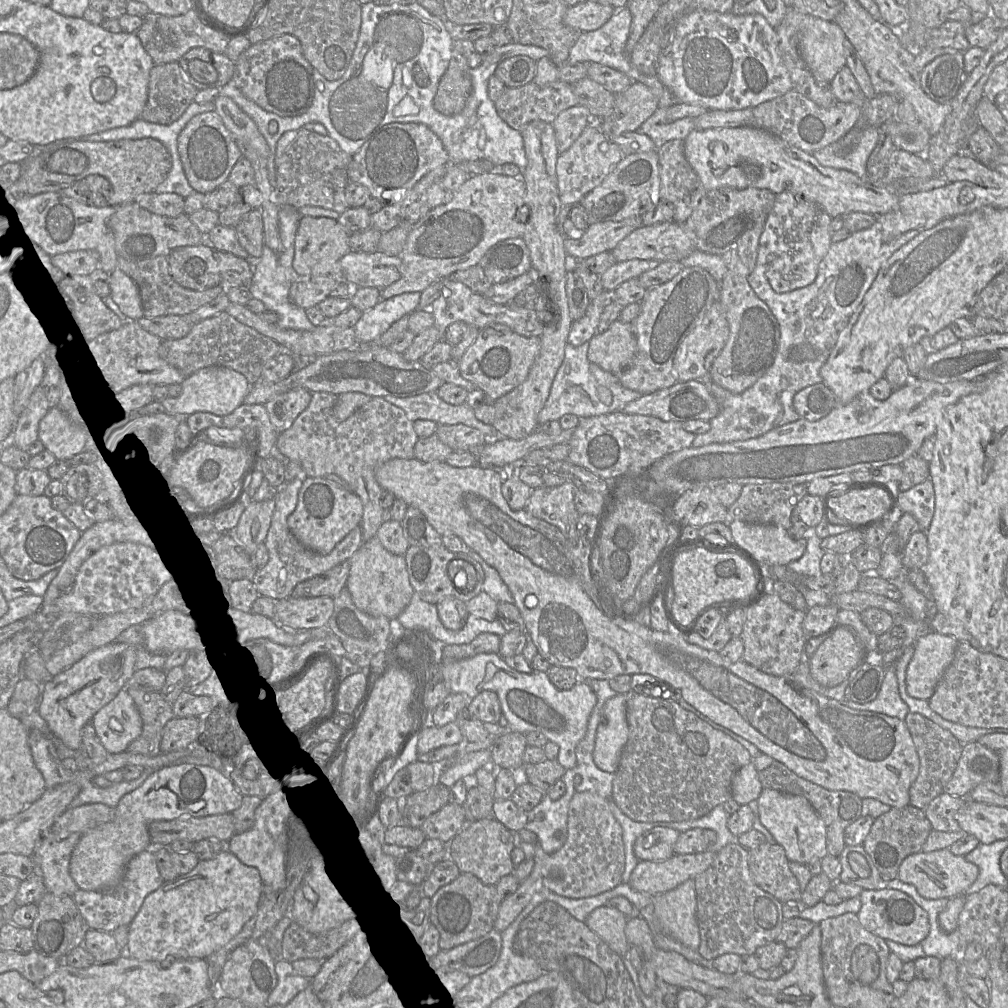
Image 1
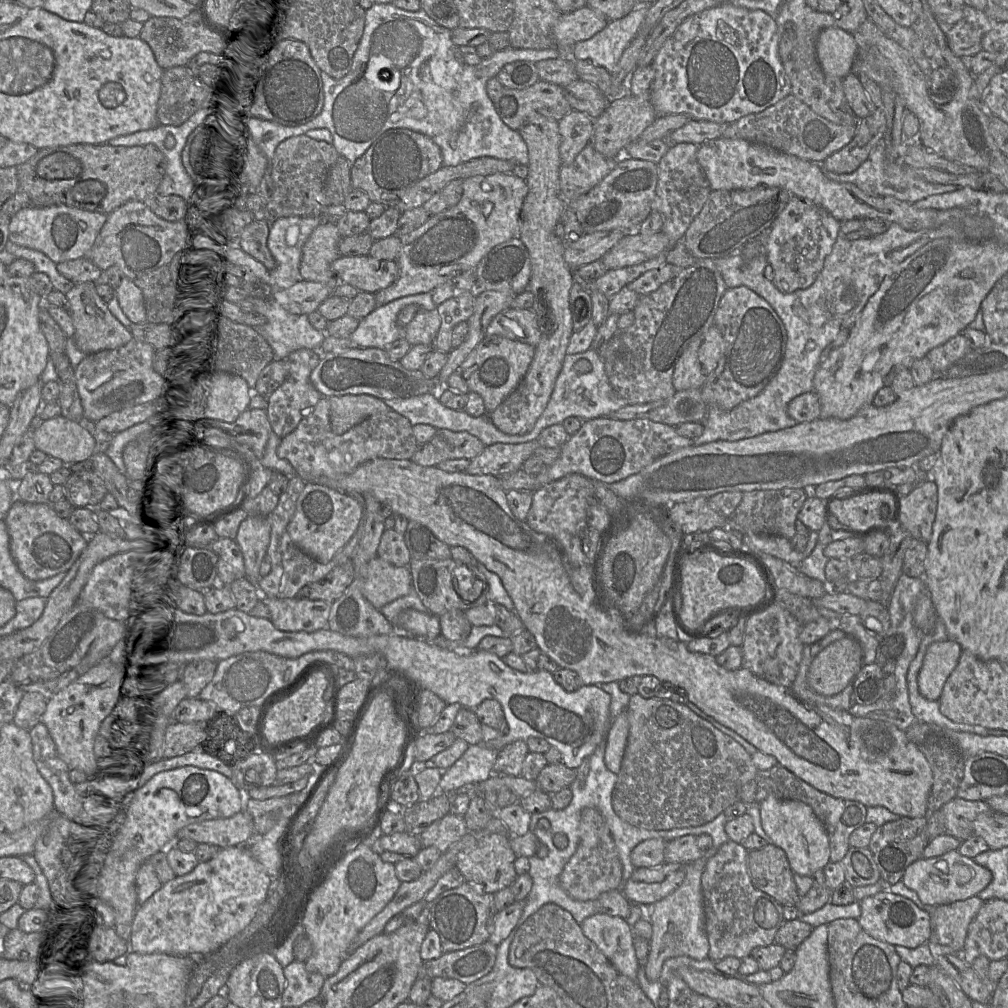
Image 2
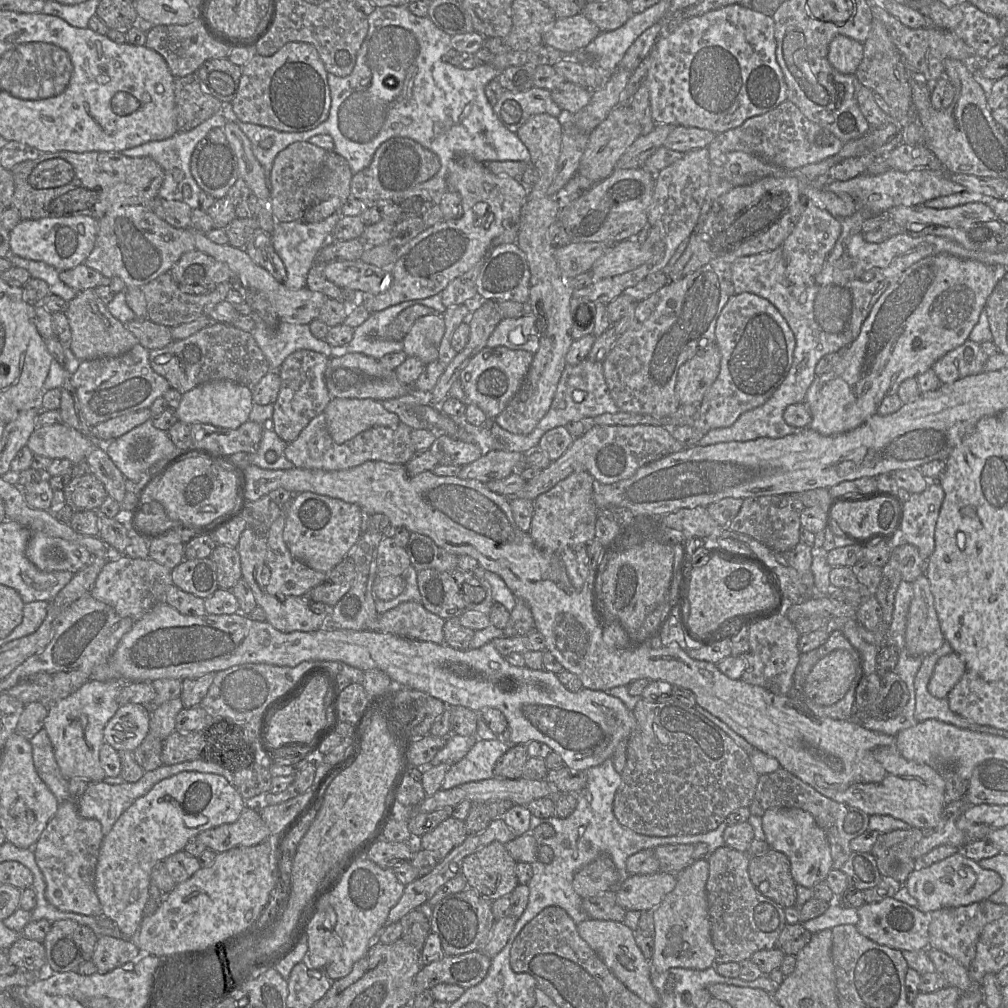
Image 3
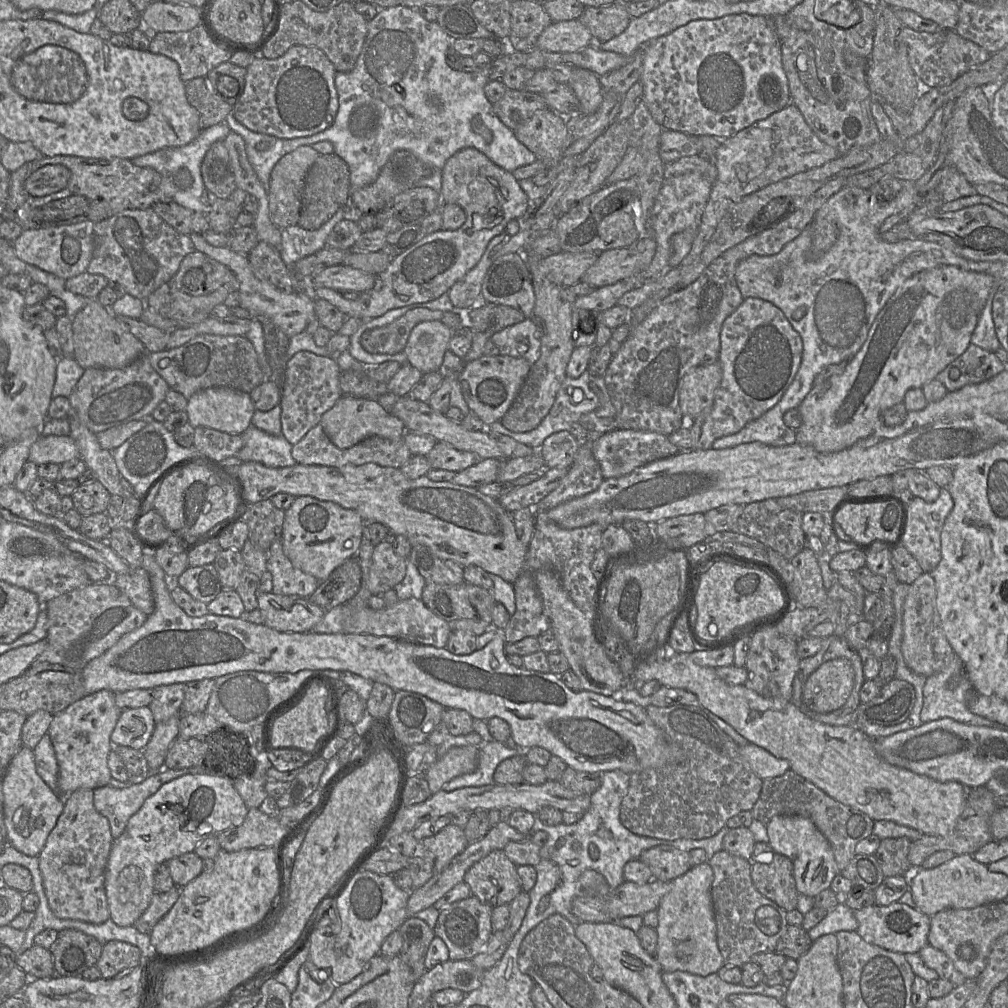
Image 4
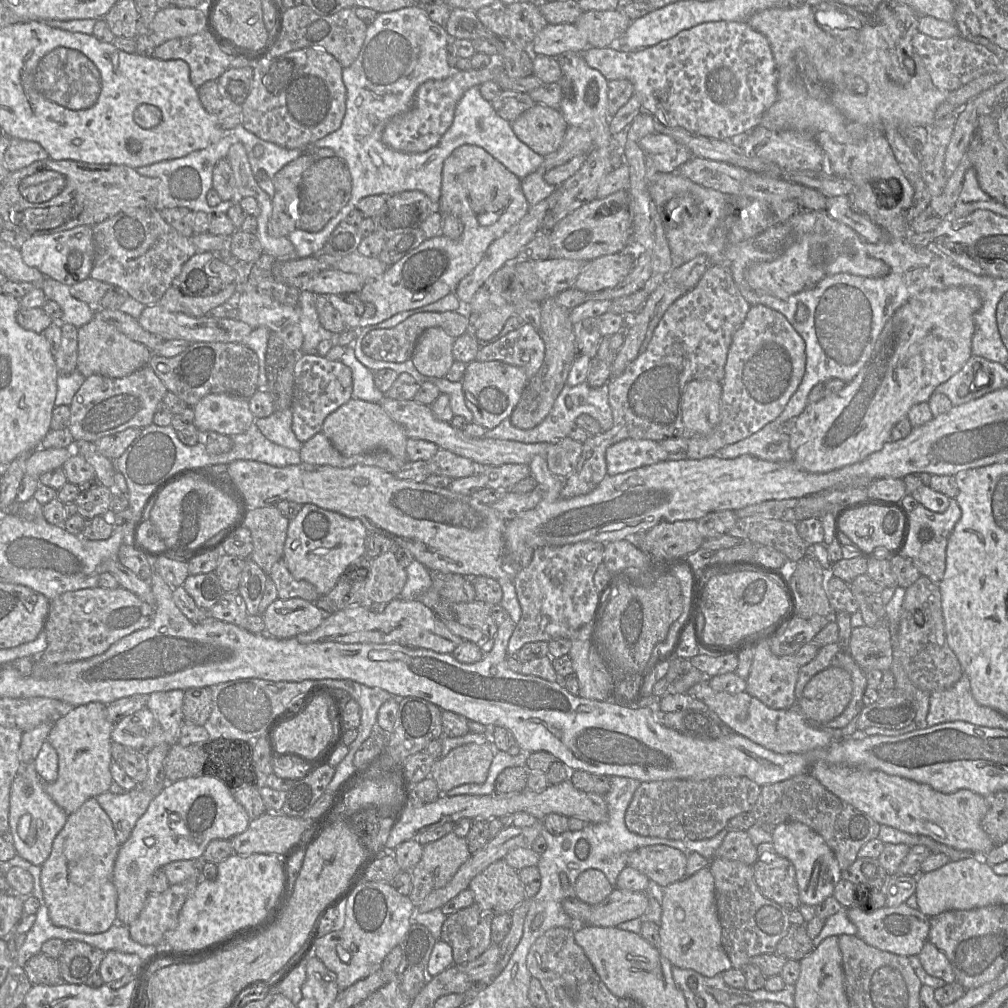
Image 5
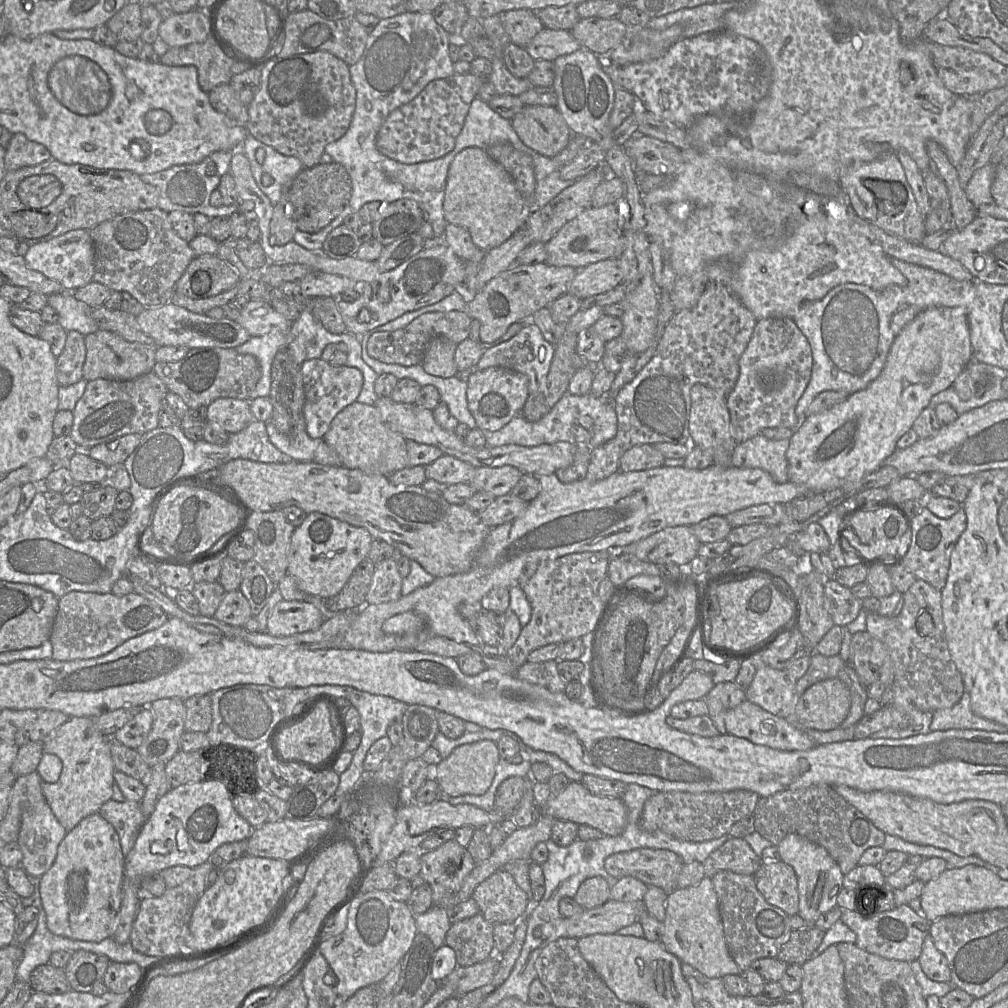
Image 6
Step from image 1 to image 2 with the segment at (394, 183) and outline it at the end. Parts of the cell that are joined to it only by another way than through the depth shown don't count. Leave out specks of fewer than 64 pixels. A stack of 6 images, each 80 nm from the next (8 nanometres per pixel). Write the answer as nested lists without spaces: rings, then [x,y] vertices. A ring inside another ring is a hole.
[[[392,128],[382,133],[368,150],[351,165],[352,188],[363,190],[371,202],[385,207],[395,207],[395,203],[416,183],[436,172],[443,166],[440,147],[428,136],[407,128]]]

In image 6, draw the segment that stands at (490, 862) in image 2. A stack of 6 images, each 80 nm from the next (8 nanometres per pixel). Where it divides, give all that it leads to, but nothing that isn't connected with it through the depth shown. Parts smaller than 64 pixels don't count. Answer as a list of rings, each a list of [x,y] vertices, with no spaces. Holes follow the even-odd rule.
[[[502,868],[480,883],[473,899],[485,920],[493,924],[515,924],[525,913],[528,898],[509,870]]]

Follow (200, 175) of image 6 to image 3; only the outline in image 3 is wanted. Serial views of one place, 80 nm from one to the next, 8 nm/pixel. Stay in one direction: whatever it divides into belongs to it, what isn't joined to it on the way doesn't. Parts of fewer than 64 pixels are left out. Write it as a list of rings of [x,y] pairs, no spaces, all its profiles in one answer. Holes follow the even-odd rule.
[[[218,113],[191,130],[178,131],[169,139],[147,142],[140,146],[126,149],[121,153],[129,157],[150,157],[155,160],[164,171],[164,181],[158,192],[158,196],[165,200],[181,201],[191,209],[197,209],[200,207],[199,194],[202,192],[202,189],[191,174],[190,162],[192,153],[197,144],[211,129],[223,128],[226,122],[224,116]]]

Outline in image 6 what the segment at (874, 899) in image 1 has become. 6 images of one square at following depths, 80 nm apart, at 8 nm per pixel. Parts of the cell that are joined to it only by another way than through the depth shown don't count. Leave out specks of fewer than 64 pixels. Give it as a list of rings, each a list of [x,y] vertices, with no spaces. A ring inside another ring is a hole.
[[[908,905],[897,906],[892,910],[877,914],[864,913],[861,909],[842,909],[841,920],[856,934],[856,945],[866,952],[887,959],[911,962],[918,960],[922,952],[922,944],[929,934],[930,922]]]

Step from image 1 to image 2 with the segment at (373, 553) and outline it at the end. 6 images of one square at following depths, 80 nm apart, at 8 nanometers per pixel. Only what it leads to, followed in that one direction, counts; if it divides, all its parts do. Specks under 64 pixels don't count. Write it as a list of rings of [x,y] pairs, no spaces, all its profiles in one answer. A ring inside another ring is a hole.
[[[379,556],[367,567],[362,594],[376,609],[381,609],[411,591],[411,573],[408,567],[396,567]]]

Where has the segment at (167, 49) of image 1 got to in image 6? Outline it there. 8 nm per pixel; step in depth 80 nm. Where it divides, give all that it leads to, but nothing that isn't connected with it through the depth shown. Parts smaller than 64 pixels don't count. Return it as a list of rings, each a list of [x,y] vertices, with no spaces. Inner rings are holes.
[[[210,38],[201,43],[171,47],[160,57],[160,62],[167,66],[196,67],[199,86],[206,93],[218,85],[228,84],[232,77],[232,60]]]

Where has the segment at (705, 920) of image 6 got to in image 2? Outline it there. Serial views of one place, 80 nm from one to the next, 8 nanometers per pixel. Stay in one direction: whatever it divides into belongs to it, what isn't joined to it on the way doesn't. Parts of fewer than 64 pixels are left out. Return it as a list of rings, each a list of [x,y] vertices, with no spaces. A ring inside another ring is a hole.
[[[702,858],[688,864],[686,876],[681,885],[665,898],[656,902],[649,909],[646,916],[652,925],[650,951],[644,966],[648,980],[658,980],[663,964],[667,959],[688,956],[695,960],[708,958],[709,941],[705,929],[705,913],[701,877],[706,867],[706,859]]]

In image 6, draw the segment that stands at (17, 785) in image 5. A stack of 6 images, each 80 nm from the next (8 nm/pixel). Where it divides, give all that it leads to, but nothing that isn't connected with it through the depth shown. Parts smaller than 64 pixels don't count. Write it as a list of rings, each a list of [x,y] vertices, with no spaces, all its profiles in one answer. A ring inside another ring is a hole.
[[[46,801],[32,803],[23,811],[16,842],[23,854],[21,867],[27,875],[40,879],[49,870],[66,833]]]

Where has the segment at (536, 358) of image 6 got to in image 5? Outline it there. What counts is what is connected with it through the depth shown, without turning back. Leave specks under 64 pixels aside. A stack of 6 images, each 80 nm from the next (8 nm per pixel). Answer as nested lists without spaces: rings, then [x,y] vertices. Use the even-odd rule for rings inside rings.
[[[526,323],[482,346],[476,359],[481,362],[501,361],[521,367],[526,371],[529,381],[539,371],[544,357],[543,339],[534,326]]]

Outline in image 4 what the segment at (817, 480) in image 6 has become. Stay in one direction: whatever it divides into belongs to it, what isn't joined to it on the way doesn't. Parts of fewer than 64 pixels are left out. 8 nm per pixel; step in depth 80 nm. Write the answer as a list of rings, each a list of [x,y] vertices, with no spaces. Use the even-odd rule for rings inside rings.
[[[939,266],[923,270],[907,279],[888,299],[886,304],[876,315],[863,346],[857,354],[846,363],[842,374],[831,376],[826,381],[814,385],[799,407],[802,424],[796,430],[796,443],[811,446],[821,453],[833,453],[844,450],[856,442],[872,435],[882,424],[882,413],[899,403],[903,403],[906,392],[911,388],[922,388],[926,383],[936,379],[936,376],[951,362],[958,358],[971,344],[971,335],[977,325],[979,315],[984,308],[990,291],[995,283],[995,278],[989,274],[976,271],[962,270],[955,266]]]

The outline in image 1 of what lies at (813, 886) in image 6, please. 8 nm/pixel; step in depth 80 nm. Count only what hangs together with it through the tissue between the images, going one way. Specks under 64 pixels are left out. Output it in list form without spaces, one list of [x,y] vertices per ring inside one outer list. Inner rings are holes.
[[[763,789],[757,799],[760,821],[781,845],[789,862],[808,865],[822,860],[827,854],[826,826],[811,803],[799,795],[783,793],[773,789]]]

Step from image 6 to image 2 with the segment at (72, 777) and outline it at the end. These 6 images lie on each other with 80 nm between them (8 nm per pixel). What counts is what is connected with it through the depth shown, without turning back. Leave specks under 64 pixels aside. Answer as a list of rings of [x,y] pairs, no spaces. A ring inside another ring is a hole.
[[[106,657],[47,700],[41,722],[47,727],[58,756],[68,768],[86,772],[98,770],[93,742],[101,720],[125,697],[127,683],[125,673],[111,663],[110,657]]]

